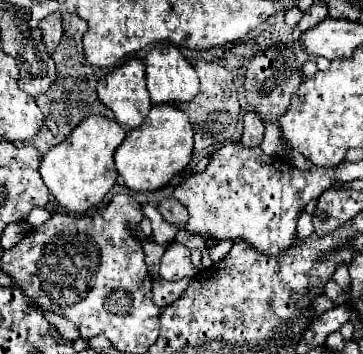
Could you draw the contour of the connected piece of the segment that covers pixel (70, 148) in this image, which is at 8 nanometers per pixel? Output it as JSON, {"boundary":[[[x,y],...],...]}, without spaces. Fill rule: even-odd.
{"boundary":[[[90,115],[86,117],[62,143],[52,147],[40,161],[40,175],[54,195],[54,199],[72,213],[86,213],[88,209],[102,203],[106,193],[116,185],[114,151],[124,141],[124,129],[108,117]]]}

